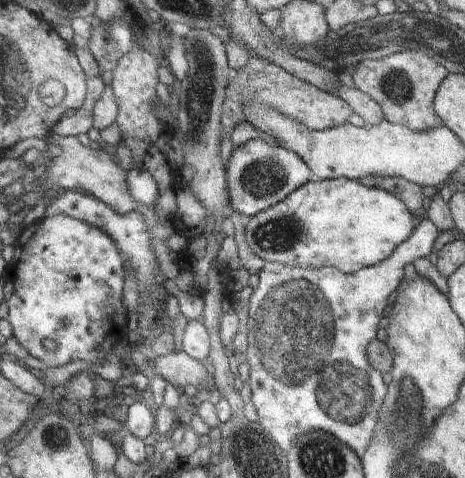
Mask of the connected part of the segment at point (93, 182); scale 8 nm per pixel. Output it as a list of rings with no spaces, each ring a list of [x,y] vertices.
[[[58,135],[55,139],[61,147],[59,156],[53,157],[47,165],[43,180],[48,180],[53,188],[65,188],[97,196],[110,205],[118,214],[128,214],[136,210],[140,203],[132,200],[128,186],[126,186],[126,170],[114,162],[114,155],[108,150],[95,145],[84,146],[79,137]]]

